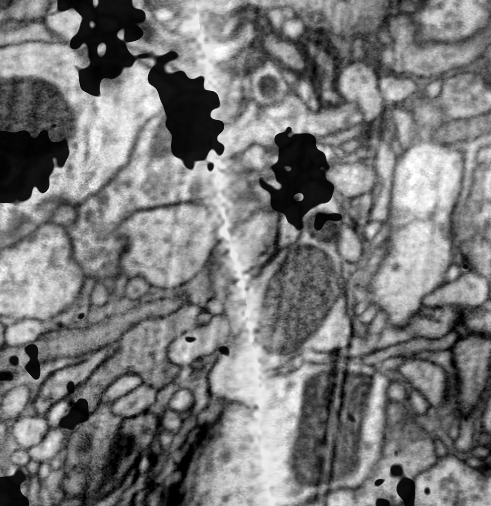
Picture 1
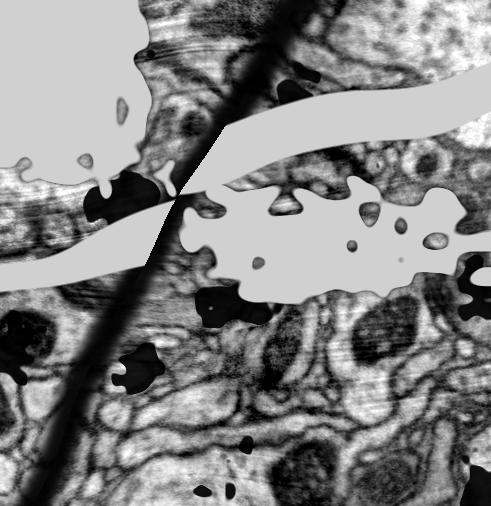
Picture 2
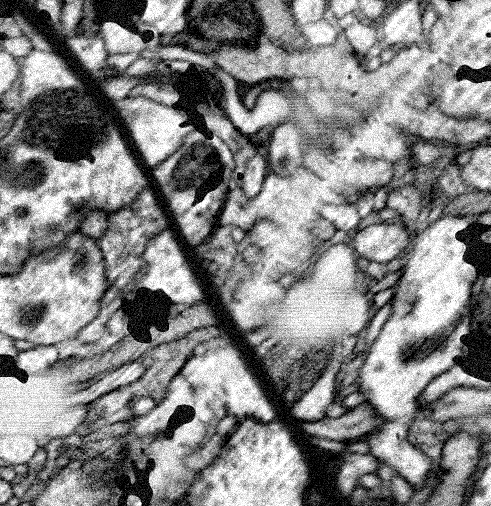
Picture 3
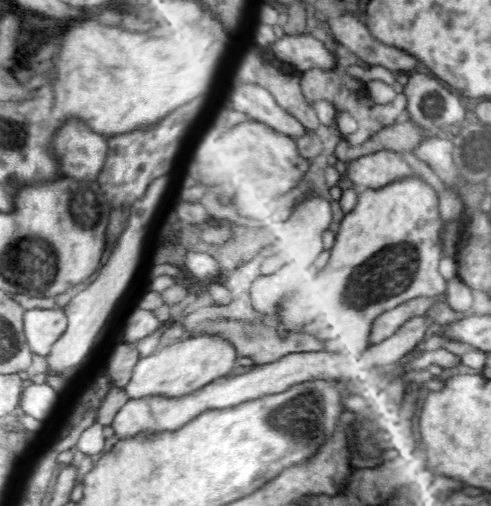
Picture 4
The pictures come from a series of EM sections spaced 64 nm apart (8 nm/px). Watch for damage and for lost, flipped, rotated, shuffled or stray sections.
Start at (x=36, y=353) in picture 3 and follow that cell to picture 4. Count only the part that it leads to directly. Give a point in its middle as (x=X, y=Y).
(x=38, y=335)

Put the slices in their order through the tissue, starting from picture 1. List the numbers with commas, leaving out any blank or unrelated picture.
1, 3, 2, 4

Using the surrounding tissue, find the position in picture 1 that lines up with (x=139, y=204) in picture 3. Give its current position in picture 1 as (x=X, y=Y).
(x=102, y=188)

